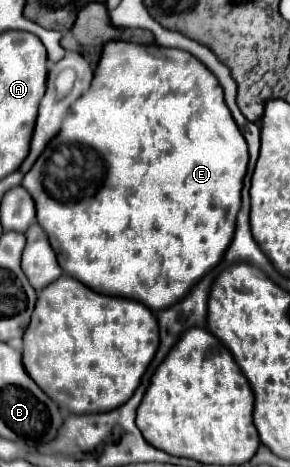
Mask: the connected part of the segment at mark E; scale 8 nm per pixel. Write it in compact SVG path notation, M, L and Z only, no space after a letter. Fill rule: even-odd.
M110 41L102 49L102 57L94 69L90 87L70 105L60 133L48 143L44 153L24 175L22 185L34 199L36 221L48 235L56 259L60 261L60 267L66 275L72 275L96 293L134 299L142 305L148 305L148 309L152 311L162 311L176 305L176 301L182 301L186 293L198 283L198 279L202 279L210 269L214 269L226 253L236 227L236 215L240 209L240 189L246 165L248 145L244 145L244 137L224 103L224 91L208 67L204 67L188 51L128 41Z

